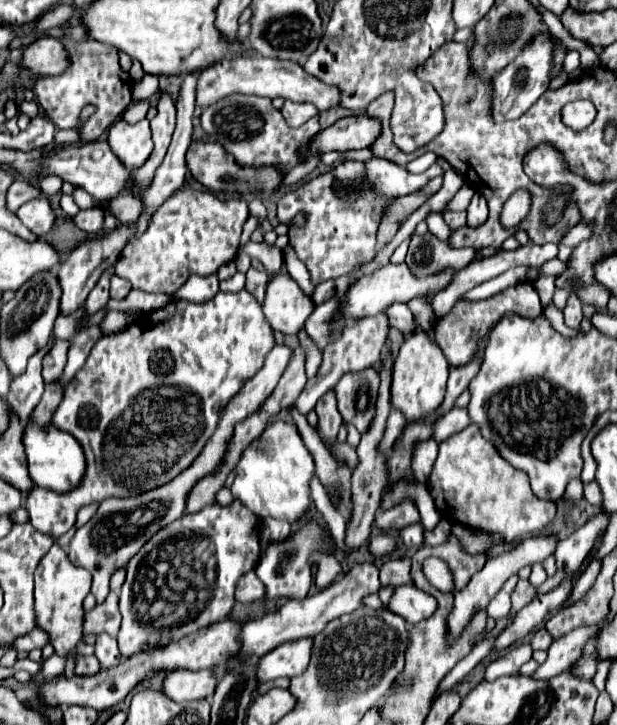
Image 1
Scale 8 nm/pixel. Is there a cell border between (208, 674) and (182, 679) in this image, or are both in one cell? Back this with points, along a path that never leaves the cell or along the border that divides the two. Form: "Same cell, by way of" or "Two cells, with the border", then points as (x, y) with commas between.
Same cell, by way of (195, 678)

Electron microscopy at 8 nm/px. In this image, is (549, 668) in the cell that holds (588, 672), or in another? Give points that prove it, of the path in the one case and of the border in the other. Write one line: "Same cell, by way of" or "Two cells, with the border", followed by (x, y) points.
Two cells, with the border (571, 670), (575, 662), (577, 662), (577, 658), (581, 657), (584, 647), (587, 646), (588, 641), (592, 637), (595, 637)

